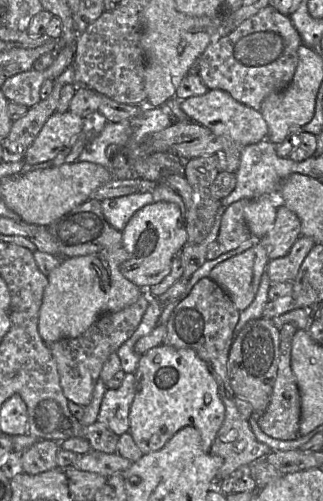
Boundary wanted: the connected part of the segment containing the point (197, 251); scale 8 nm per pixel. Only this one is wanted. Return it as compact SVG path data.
M221 205L215 217L215 222L208 236L199 244L186 243L181 252L180 258L184 268L182 280L189 281L195 271L197 271L206 261L206 254L210 245L217 239L220 223L226 207Z

